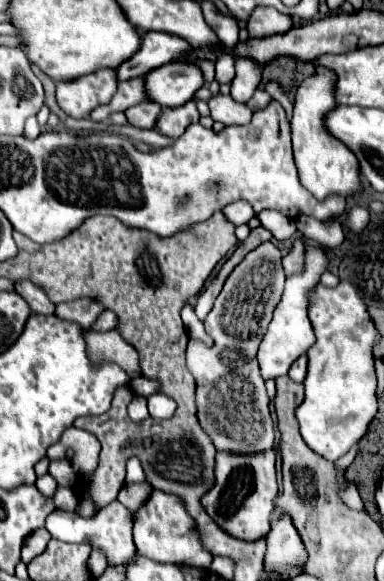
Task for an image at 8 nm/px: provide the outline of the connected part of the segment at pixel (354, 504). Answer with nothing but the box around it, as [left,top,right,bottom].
[341,482,365,510]

